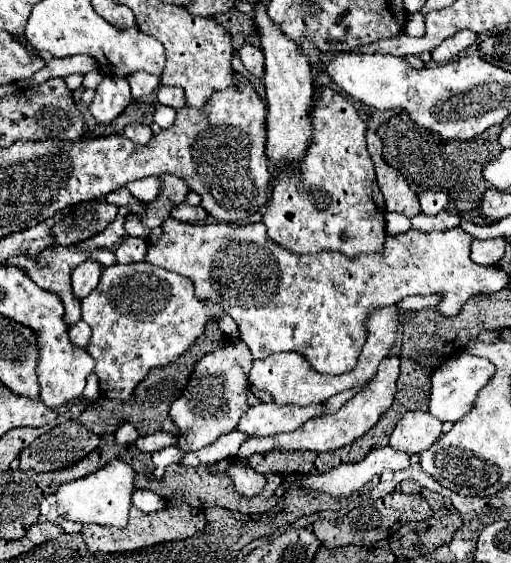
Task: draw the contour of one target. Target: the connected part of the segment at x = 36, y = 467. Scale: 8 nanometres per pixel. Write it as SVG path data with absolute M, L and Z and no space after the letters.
M69 419L69 421L53 427L43 437L37 437L27 449L23 449L23 453L19 453L19 469L23 469L23 471L29 471L29 469L31 471L57 471L63 467L71 467L73 463L87 457L97 445L99 445L99 435L87 431L77 421Z

